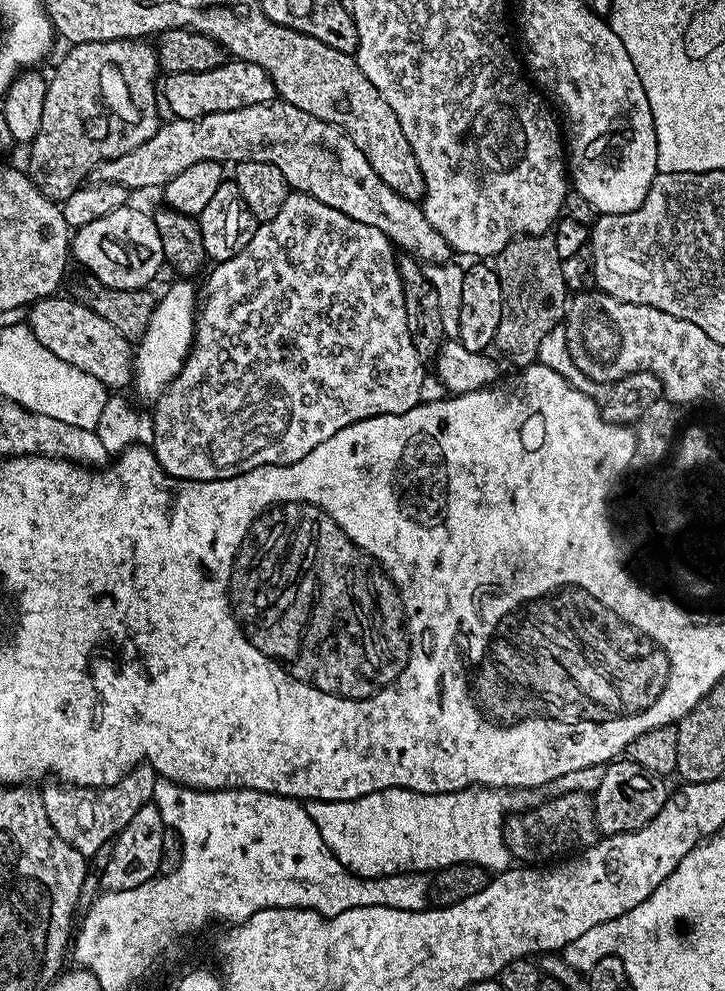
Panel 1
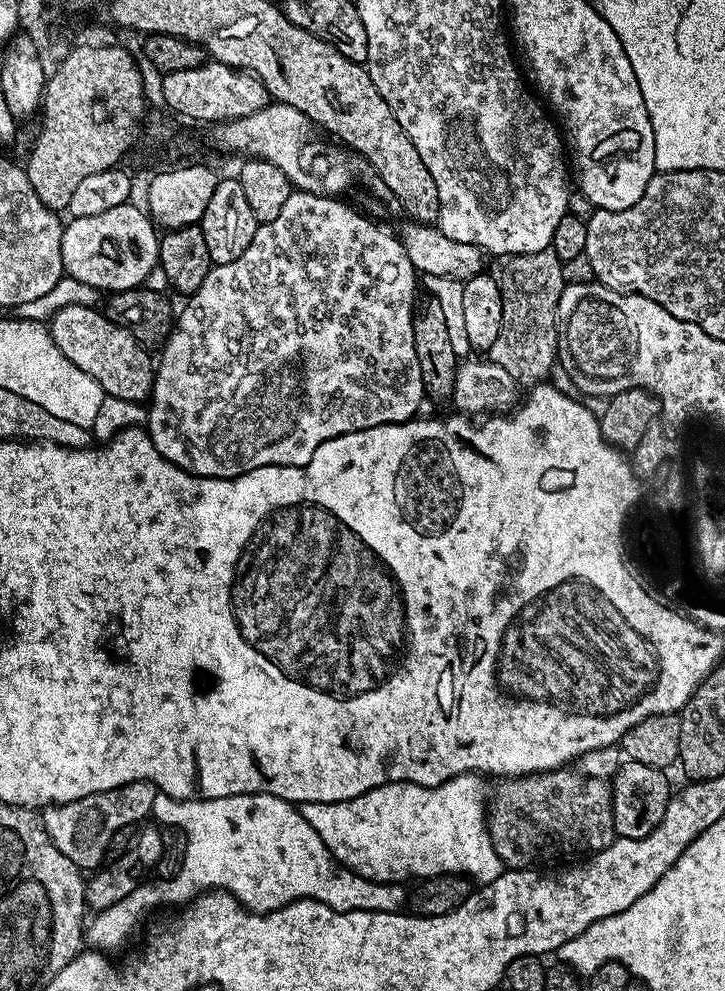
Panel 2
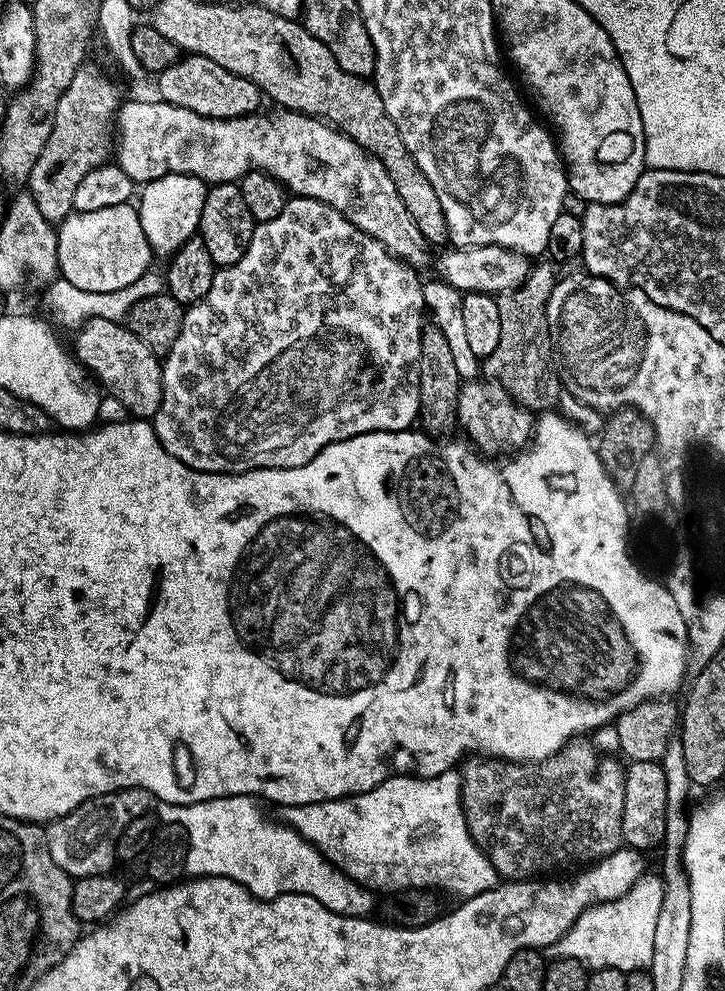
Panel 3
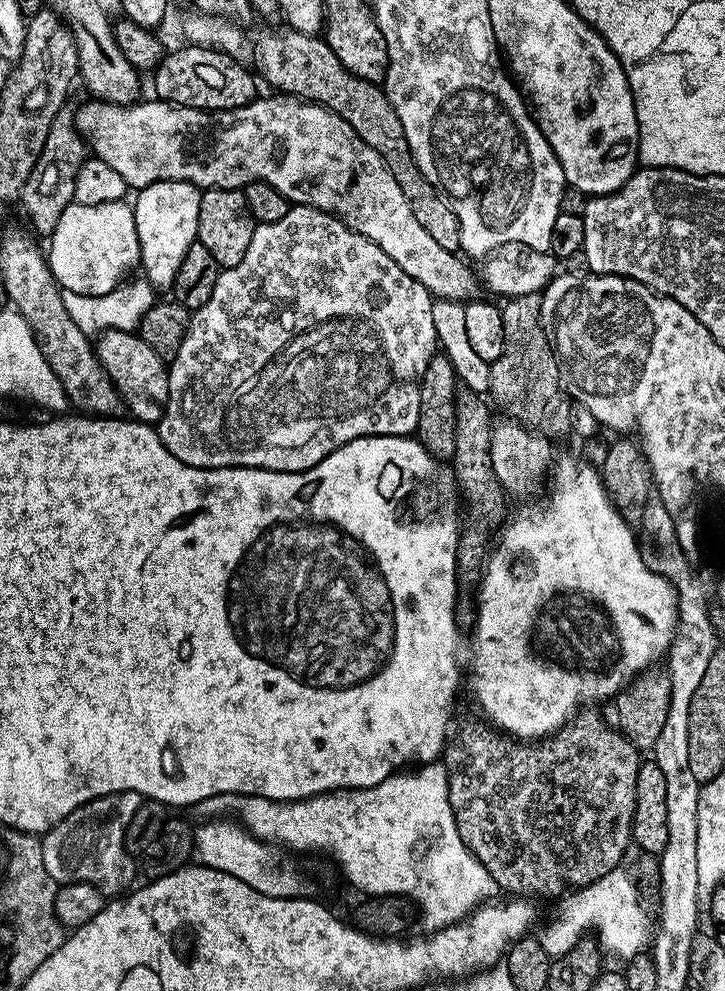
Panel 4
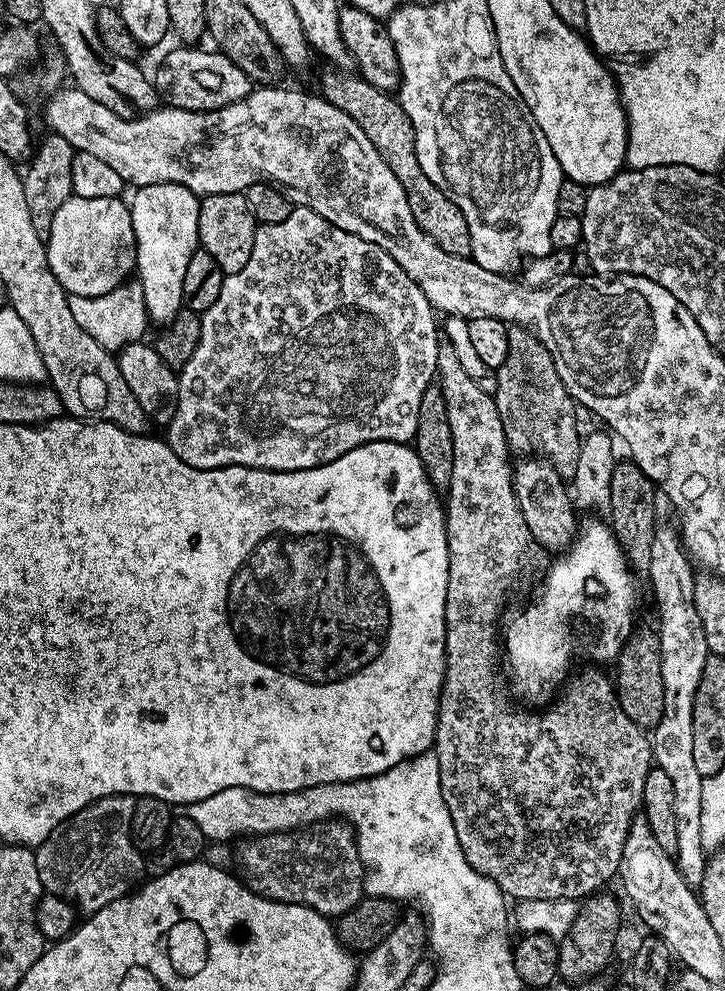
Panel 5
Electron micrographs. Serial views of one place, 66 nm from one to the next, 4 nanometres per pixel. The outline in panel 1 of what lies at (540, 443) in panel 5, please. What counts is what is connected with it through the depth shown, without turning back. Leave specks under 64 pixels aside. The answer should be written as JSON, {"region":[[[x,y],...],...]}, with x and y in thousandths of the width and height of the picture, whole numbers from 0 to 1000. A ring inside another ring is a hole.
{"region":[[[759,236],[713,238],[684,255],[681,269],[687,285],[692,285],[692,325],[687,325],[683,350],[690,350],[712,369],[735,366],[749,339],[777,320],[786,303],[770,248]]]}

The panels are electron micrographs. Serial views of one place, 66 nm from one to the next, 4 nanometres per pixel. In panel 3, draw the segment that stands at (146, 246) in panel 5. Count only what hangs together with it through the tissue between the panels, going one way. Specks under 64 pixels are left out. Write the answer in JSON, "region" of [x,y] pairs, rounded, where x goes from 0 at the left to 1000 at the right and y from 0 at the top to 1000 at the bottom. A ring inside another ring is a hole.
{"region":[[[229,176],[197,187],[190,213],[196,232],[201,232],[201,240],[217,259],[236,259],[263,238],[272,237],[287,191],[288,187],[262,176]]]}

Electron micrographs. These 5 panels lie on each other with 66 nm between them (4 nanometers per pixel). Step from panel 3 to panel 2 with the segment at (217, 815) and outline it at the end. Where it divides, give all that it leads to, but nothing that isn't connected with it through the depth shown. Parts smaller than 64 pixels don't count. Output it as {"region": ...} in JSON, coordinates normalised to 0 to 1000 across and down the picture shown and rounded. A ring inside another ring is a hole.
{"region":[[[217,798],[215,804],[212,805],[212,813],[210,814],[210,823],[214,824],[214,826],[221,826],[222,829],[219,828],[219,830],[222,832],[237,832],[250,836],[254,840],[255,868],[251,870],[250,877],[246,878],[246,882],[239,888],[222,888],[215,886],[208,890],[196,891],[190,894],[190,898],[183,898],[179,902],[174,902],[174,906],[168,906],[168,910],[157,910],[157,914],[152,914],[146,918],[131,921],[119,932],[119,953],[123,958],[137,959],[145,963],[154,963],[159,957],[168,956],[170,953],[186,942],[188,935],[190,935],[214,916],[226,916],[230,912],[252,914],[269,908],[277,901],[294,898],[317,901],[328,911],[335,913],[345,920],[377,920],[385,916],[392,916],[396,912],[404,912],[408,908],[437,908],[468,920],[487,920],[488,918],[505,918],[506,920],[549,920],[559,915],[560,900],[557,904],[559,893],[556,891],[528,892],[527,890],[516,890],[514,888],[499,886],[491,883],[490,880],[476,876],[473,872],[469,872],[458,865],[455,858],[444,850],[444,846],[439,846],[439,841],[433,838],[433,834],[428,834],[428,829],[422,829],[422,825],[417,825],[412,814],[407,811],[401,811],[399,807],[383,805],[378,801],[352,799],[350,801],[328,801],[327,803],[290,805],[288,807],[247,807],[239,803],[230,803],[223,798]]]}

